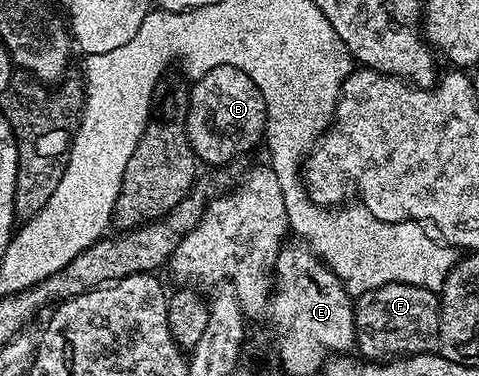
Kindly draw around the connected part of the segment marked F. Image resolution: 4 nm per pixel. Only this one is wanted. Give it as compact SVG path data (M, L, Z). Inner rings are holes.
M384 284L380 288L372 288L368 292L357 295L354 304L354 323L358 326L357 341L362 342L361 353L371 359L378 360L383 356L405 356L408 354L429 354L438 350L440 336L439 295L428 288L416 288L416 284Z

